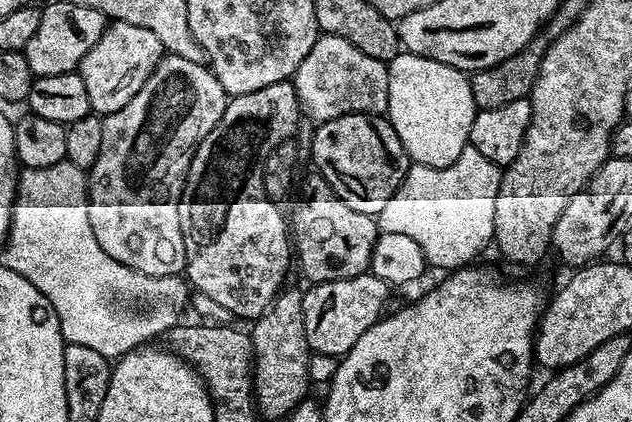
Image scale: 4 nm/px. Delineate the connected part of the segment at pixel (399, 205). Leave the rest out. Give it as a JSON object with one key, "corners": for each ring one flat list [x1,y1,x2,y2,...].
{"corners":[[467,145,462,154,450,167,433,168,423,165,410,165,405,173,401,187,387,200,380,214,376,215,380,233,390,234,399,232,403,236,411,236,419,248,423,248,423,256,430,267,438,266,441,272,452,272,466,264,472,263,473,258,485,245,493,242,493,225,495,224,495,196,499,196,502,167,496,166,483,152,474,146]]}

